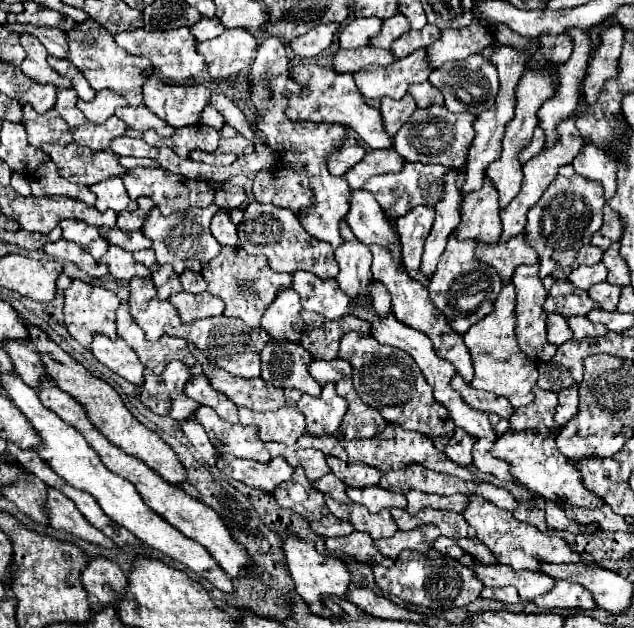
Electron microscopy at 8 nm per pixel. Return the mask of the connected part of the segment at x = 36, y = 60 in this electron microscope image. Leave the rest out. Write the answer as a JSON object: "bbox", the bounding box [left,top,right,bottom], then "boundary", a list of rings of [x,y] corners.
{"bbox":[20,34,72,88],"boundary":[[[22,34],[22,46],[28,56],[20,68],[28,78],[32,78],[38,84],[54,84],[56,88],[70,88],[72,86],[70,80],[62,78],[56,70],[50,68],[50,64],[46,62],[48,52],[40,44],[40,40],[36,40],[32,34]]]}

